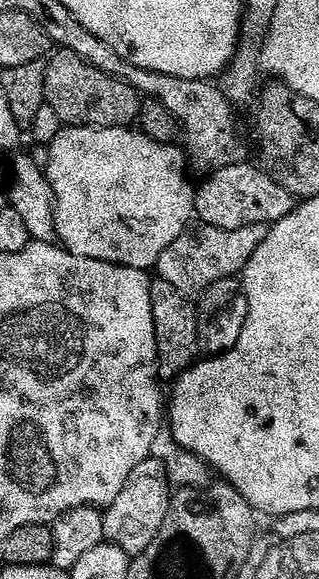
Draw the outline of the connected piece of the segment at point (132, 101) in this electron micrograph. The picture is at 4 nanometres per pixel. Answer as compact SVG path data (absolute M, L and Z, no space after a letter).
M58 48L49 53L44 70L44 104L63 125L93 124L100 128L130 126L138 119L140 94L125 78L109 76L80 59L72 50Z

